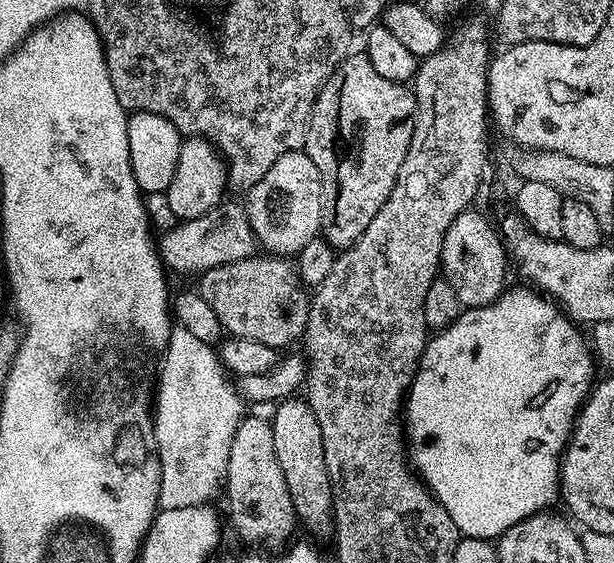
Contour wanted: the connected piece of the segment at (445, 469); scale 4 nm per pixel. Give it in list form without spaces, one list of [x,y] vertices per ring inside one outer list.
[[[532,287],[525,289],[506,288],[500,297],[496,297],[490,305],[478,309],[465,309],[450,325],[428,338],[425,352],[421,355],[421,364],[413,377],[403,406],[403,432],[407,438],[407,457],[415,470],[416,476],[429,486],[430,493],[455,519],[455,527],[467,537],[484,537],[496,539],[506,533],[515,523],[519,523],[532,513],[545,511],[559,497],[561,479],[561,455],[565,452],[565,444],[569,434],[573,432],[573,422],[595,384],[593,365],[595,357],[591,352],[590,342],[586,334],[581,334],[576,324],[561,312],[550,298],[542,295]]]

